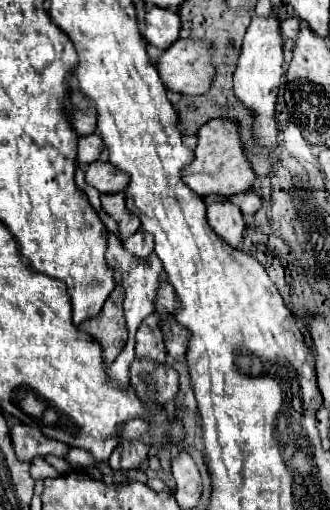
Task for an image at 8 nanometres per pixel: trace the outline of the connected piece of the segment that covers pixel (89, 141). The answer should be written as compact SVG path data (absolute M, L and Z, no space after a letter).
M93 133L93 135L85 135L85 137L79 137L79 151L77 151L77 161L81 165L89 165L93 161L99 159L101 151L105 149L103 145L103 139Z

